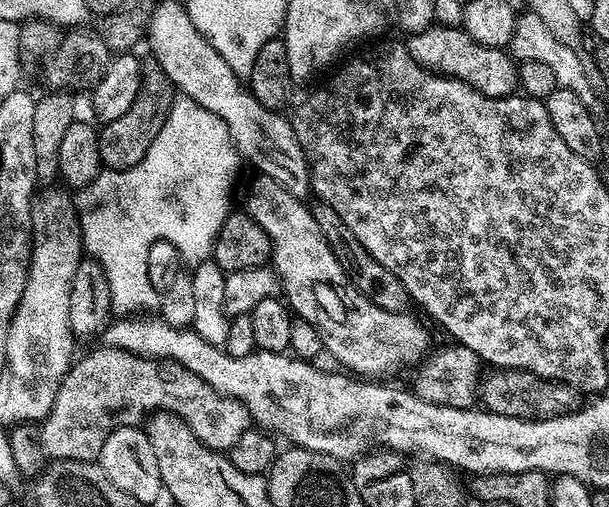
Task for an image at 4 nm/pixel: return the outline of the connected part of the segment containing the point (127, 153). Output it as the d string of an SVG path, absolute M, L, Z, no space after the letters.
M148 57L141 62L140 72L142 81L130 109L126 109L118 121L103 124L98 131L100 162L109 171L125 171L138 165L138 161L146 157L150 145L154 145L154 137L158 137L158 129L162 129L172 108L174 88L170 77L166 77L166 69L162 69L156 59Z

